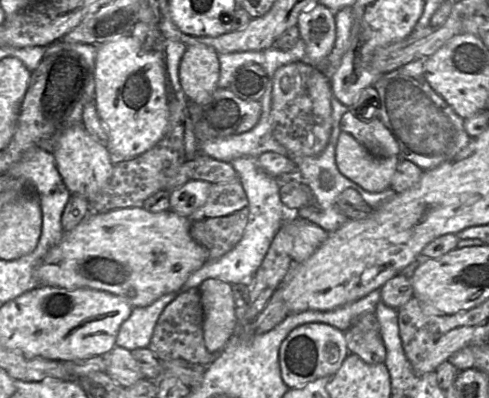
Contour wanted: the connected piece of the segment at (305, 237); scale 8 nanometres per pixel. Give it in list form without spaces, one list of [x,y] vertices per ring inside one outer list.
[[[294,218],[292,220],[293,263],[306,261],[327,239],[328,234],[326,230],[313,222],[303,218]]]

